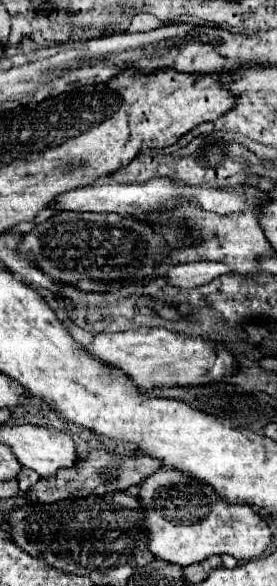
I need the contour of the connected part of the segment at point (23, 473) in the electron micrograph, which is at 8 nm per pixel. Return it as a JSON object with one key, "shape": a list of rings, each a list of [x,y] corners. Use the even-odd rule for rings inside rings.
{"shape":[[[21,468],[19,474],[17,474],[17,482],[19,482],[19,490],[21,492],[27,492],[37,480],[39,480],[39,476],[29,468]]]}

